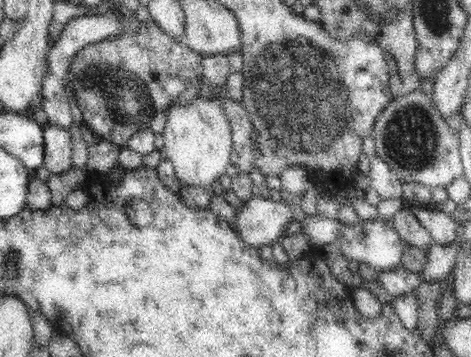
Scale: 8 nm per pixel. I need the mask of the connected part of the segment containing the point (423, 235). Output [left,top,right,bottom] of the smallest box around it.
[393,204,433,248]

